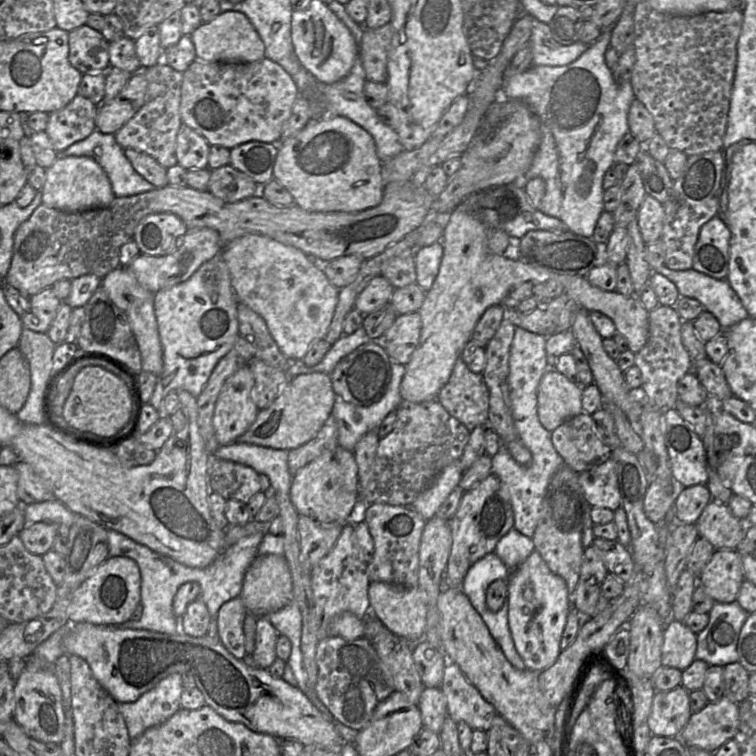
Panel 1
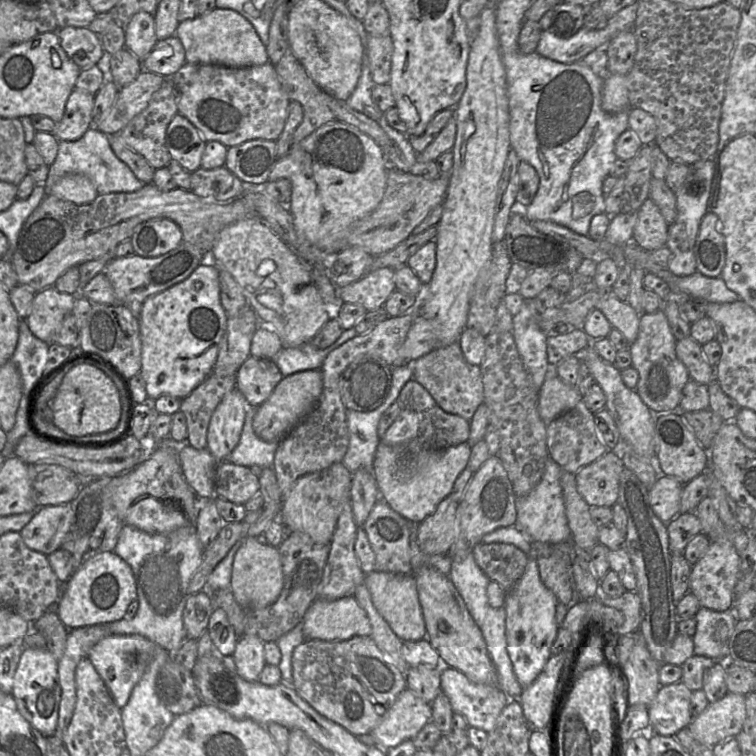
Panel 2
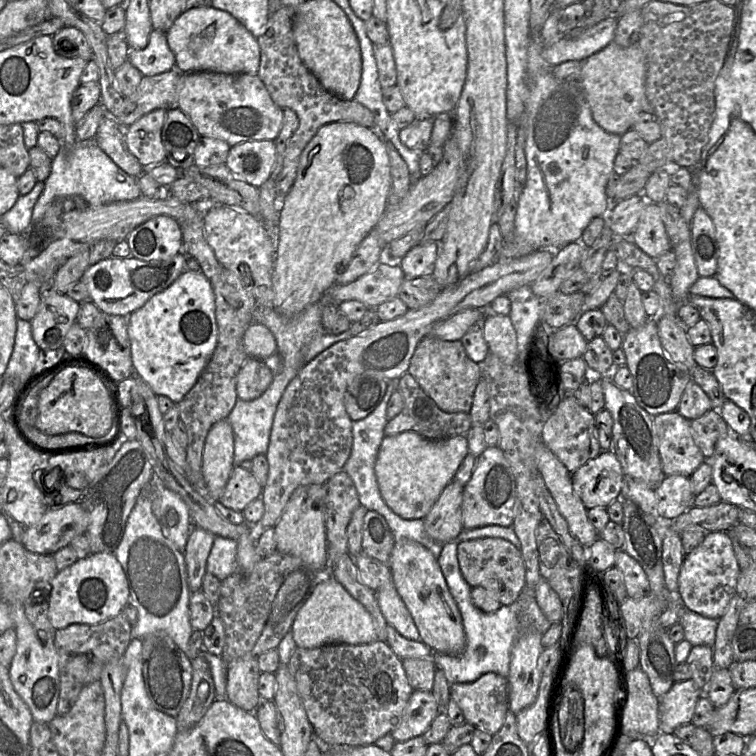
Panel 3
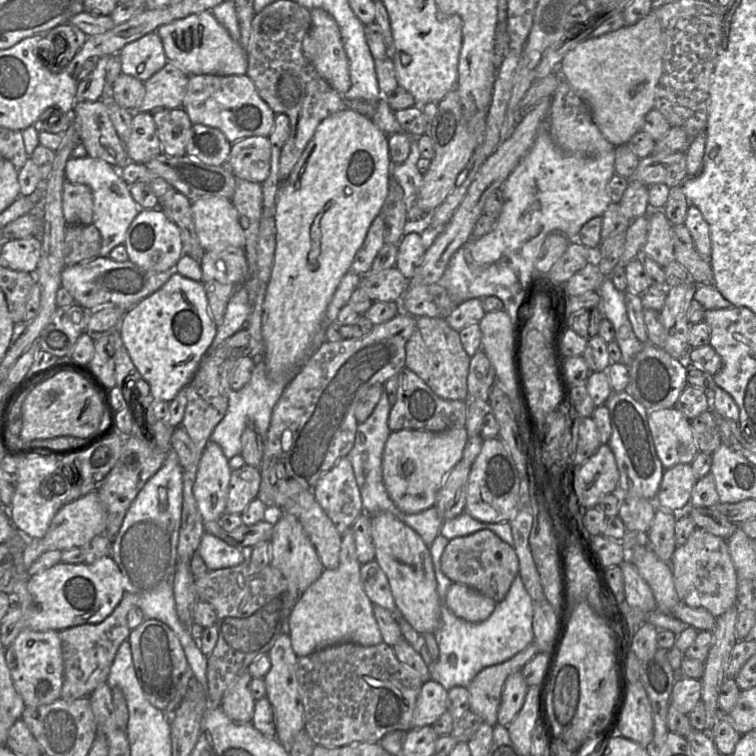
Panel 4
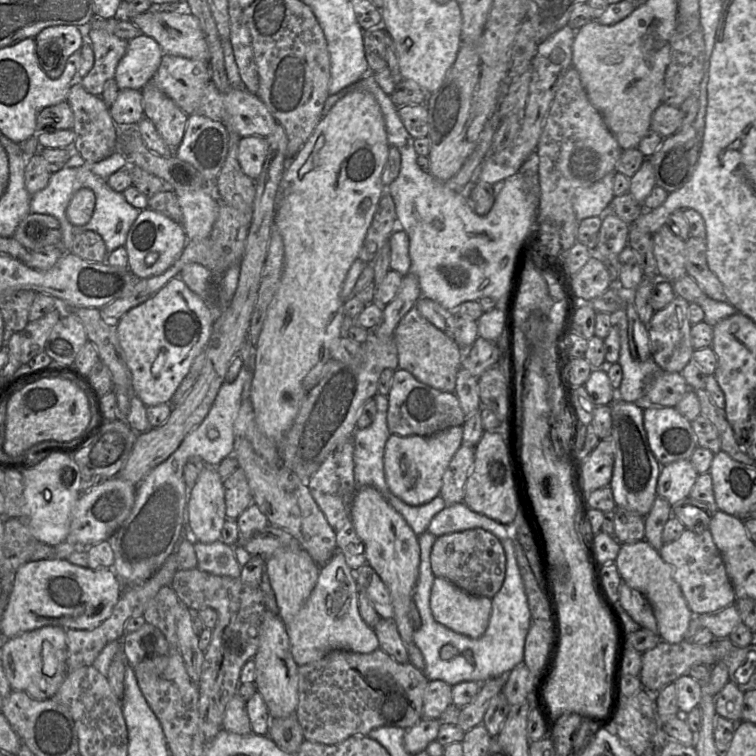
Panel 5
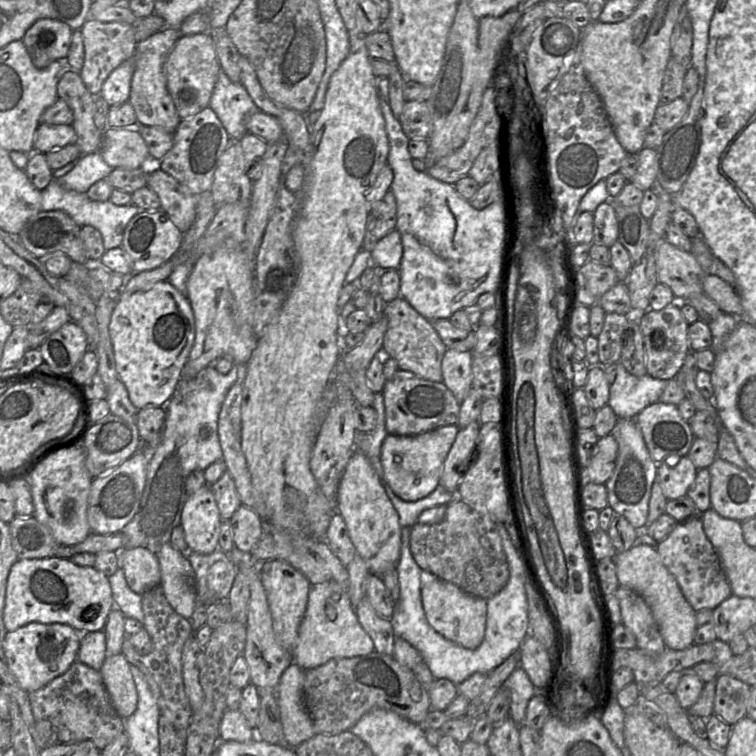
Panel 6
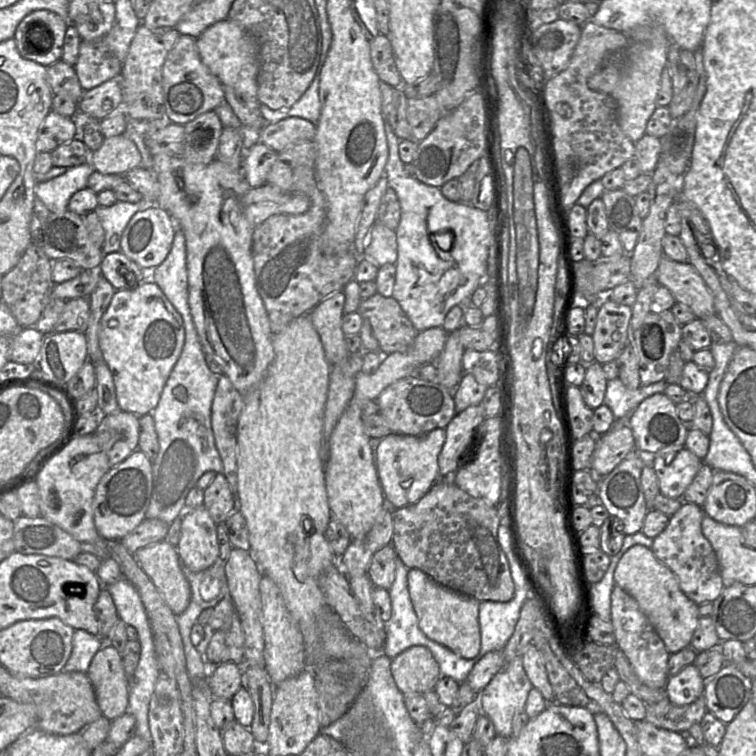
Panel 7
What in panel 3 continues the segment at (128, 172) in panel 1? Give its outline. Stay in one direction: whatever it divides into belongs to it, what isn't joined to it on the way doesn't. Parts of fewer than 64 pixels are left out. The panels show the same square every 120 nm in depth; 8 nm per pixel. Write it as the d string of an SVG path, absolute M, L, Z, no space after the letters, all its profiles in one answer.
M80 141L72 148L64 148L61 142L44 185L44 191L34 206L32 221L43 216L55 197L72 198L76 205L100 206L117 201L131 201L141 196L136 177L121 170L97 144L81 146Z

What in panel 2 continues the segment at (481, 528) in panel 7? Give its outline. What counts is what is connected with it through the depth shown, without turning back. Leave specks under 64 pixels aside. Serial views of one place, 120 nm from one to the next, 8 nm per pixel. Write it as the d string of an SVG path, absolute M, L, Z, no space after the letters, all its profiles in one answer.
M479 543L474 546L471 554L490 581L497 582L505 591L512 589L520 580L530 558L515 545L506 543Z

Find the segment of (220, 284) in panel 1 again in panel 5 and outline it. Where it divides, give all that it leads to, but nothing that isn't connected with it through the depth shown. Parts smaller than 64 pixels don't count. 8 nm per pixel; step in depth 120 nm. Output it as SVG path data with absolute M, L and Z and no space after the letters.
M179 276L117 321L117 337L131 373L133 391L146 407L171 403L193 360L206 347L213 323L206 303Z

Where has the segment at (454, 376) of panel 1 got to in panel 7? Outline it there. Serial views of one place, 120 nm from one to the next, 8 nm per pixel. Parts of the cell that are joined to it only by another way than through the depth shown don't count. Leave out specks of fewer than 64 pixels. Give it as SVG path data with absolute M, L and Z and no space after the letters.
M376 292L360 301L357 312L369 321L383 353L406 352L419 333L393 297Z

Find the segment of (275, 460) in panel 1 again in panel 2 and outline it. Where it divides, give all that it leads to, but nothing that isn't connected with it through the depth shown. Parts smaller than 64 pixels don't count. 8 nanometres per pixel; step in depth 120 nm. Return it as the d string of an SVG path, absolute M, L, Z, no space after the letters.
M247 406L239 443L225 461L248 468L252 466L273 468L279 443L265 442L254 433L253 419L256 412L256 407Z

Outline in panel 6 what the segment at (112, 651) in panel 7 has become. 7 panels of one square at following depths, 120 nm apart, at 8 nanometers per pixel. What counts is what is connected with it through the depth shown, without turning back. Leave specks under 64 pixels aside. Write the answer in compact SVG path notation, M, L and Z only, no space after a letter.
M122 653L107 656L100 673L117 714L121 718L129 717L135 711L138 701L129 662Z

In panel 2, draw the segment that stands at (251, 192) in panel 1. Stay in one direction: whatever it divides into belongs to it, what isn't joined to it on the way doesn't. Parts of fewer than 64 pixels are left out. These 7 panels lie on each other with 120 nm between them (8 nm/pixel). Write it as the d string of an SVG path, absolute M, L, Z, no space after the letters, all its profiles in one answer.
M225 166L209 170L198 168L191 172L190 191L207 201L228 203L241 197L245 186Z

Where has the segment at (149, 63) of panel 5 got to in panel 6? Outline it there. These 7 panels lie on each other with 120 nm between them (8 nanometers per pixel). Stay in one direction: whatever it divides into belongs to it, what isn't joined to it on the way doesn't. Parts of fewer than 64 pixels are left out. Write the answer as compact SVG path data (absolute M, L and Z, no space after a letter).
M133 56L123 61L106 78L97 96L102 97L109 106L128 101L134 68L135 60Z

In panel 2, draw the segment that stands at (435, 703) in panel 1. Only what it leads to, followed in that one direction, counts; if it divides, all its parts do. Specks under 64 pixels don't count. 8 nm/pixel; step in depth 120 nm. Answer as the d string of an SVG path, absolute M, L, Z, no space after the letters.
M409 667L406 681L407 688L430 705L442 692L441 668Z

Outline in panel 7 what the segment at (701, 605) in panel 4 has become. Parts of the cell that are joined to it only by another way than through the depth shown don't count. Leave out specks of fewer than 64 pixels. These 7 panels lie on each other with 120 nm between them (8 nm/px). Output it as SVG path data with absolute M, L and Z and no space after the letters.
M682 501L681 507L670 516L666 528L653 539L651 546L657 560L676 576L681 591L697 605L713 602L724 587L716 554L702 534L704 515L700 506Z

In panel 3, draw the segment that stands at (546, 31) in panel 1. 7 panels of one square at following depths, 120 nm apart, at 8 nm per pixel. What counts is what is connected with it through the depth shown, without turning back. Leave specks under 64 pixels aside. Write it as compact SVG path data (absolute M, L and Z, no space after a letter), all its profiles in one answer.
M611 16L576 38L560 37L553 44L543 47L541 56L552 66L571 60L585 60L613 41L617 22L618 17Z

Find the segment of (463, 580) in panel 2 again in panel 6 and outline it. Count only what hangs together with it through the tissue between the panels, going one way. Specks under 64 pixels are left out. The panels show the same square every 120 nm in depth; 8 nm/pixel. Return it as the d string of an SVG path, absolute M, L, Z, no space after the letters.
M497 523L497 531L506 554L510 577L506 586L499 593L487 599L485 637L477 649L470 650L447 640L429 624L421 597L420 575L422 569L417 565L410 551L410 528L402 528L400 557L397 563L400 597L394 603L394 612L390 622L394 636L406 640L418 650L435 679L446 678L458 686L474 673L489 674L510 655L518 652L521 644L529 635L525 568L519 557L518 549L513 545L508 531L502 523Z

